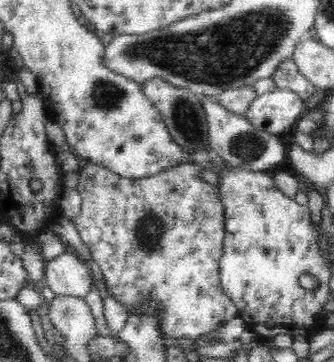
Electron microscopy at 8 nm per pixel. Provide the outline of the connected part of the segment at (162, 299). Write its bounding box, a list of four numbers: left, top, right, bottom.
[74,163,237,341]

